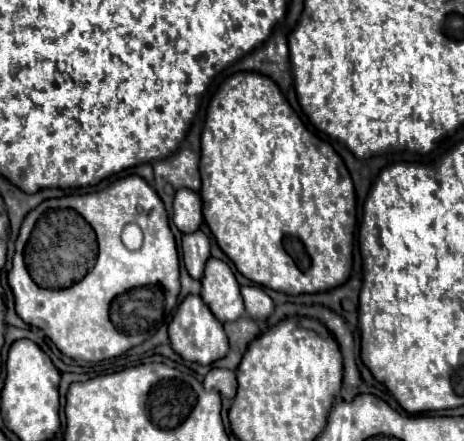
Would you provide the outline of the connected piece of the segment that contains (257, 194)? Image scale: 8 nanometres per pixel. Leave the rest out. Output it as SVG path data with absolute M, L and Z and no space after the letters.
M241 71L233 75L227 83L219 87L215 97L211 99L207 107L207 119L205 127L201 133L201 199L203 199L203 217L205 223L209 225L211 233L217 239L217 245L221 251L235 263L237 271L243 273L247 279L253 283L259 283L263 287L283 291L287 295L301 295L301 293L317 293L317 291L327 291L337 285L343 285L349 277L351 263L353 263L353 233L355 233L355 223L357 223L357 211L355 211L355 191L353 191L353 181L349 177L349 171L343 163L343 159L335 153L335 149L321 141L317 135L313 135L299 115L291 109L287 99L281 95L277 83L261 73L255 71Z

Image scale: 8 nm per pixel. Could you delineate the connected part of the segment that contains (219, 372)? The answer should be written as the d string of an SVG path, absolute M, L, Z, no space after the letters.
M213 367L203 381L205 389L217 389L221 395L233 399L235 391L237 391L237 379L235 379L235 371L231 369L221 369L221 367Z

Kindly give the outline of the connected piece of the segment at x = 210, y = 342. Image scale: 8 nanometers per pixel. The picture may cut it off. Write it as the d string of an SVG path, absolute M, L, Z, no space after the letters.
M187 295L181 301L181 305L177 307L169 323L169 339L177 355L181 355L187 361L201 363L201 365L211 365L213 361L221 359L229 351L229 343L227 343L223 325L213 317L211 309L201 301L199 295Z

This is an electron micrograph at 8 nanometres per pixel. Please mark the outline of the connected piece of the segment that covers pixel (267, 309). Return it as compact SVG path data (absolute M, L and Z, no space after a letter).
M243 285L241 295L245 299L245 311L255 321L265 321L273 313L271 297L257 285Z

